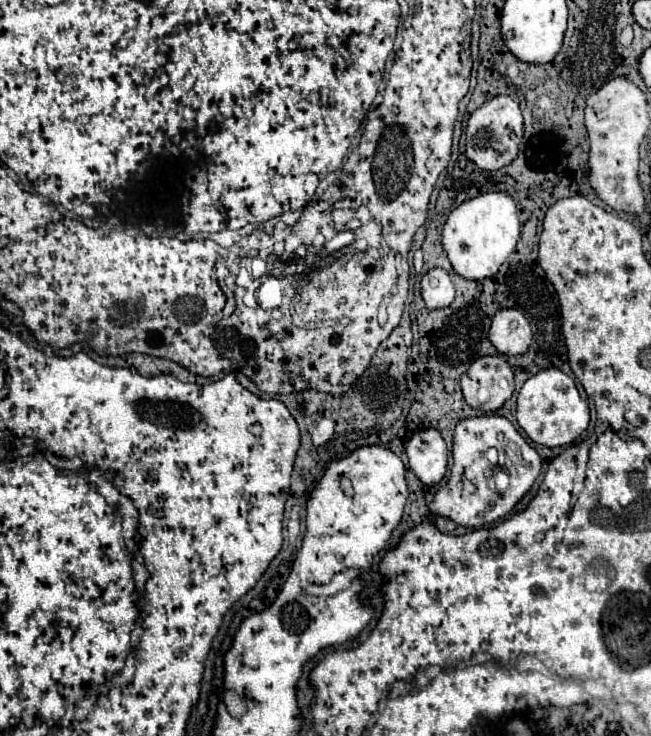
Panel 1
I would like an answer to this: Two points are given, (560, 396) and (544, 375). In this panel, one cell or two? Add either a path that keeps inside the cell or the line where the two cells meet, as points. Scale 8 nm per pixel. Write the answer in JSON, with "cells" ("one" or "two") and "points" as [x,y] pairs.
{"cells":"one","points":[[553,396]]}

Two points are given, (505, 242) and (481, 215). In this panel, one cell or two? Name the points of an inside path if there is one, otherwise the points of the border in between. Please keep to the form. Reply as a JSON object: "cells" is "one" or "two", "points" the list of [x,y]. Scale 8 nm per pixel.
{"cells":"one","points":[[491,229]]}

